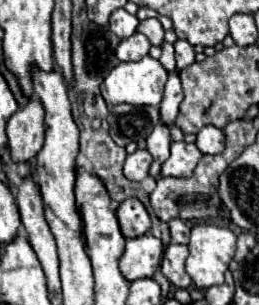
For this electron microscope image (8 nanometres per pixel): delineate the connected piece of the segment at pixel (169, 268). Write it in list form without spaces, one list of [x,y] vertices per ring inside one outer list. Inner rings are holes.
[[[171,242],[165,248],[165,256],[163,256],[163,262],[161,262],[161,272],[175,288],[189,288],[191,286],[191,278],[185,272],[187,254],[189,254],[189,250],[183,244],[173,244]]]

